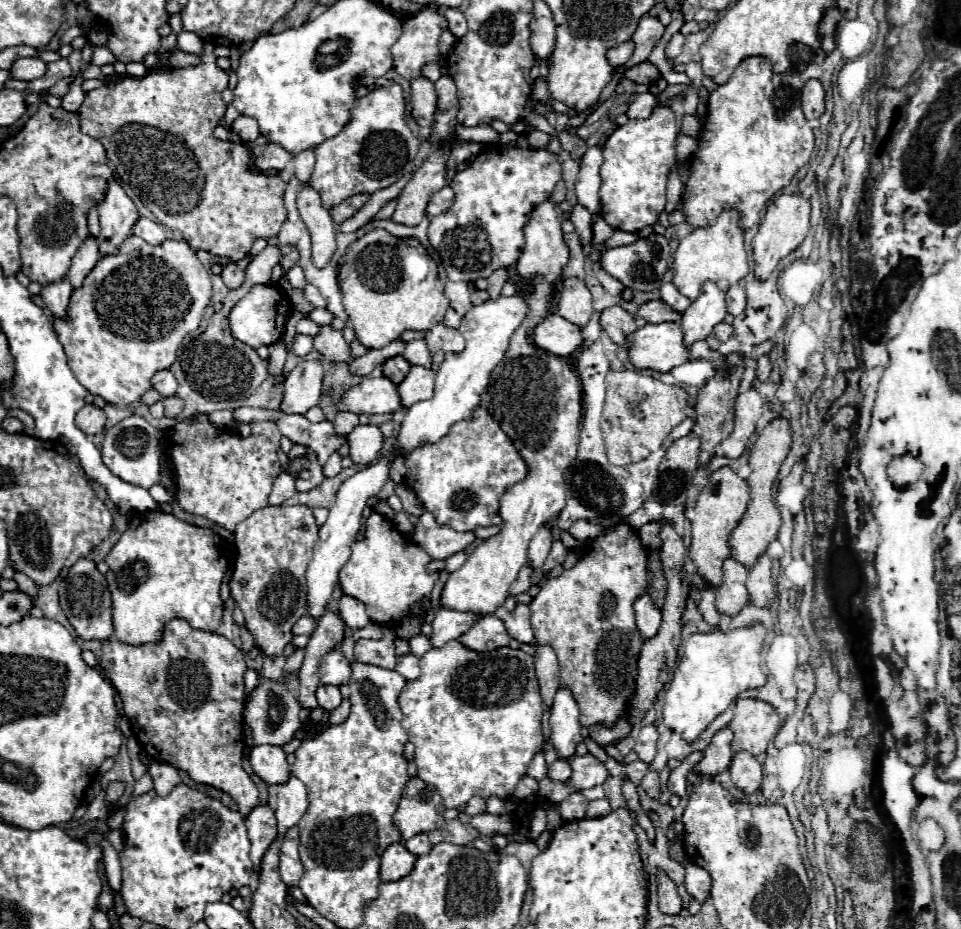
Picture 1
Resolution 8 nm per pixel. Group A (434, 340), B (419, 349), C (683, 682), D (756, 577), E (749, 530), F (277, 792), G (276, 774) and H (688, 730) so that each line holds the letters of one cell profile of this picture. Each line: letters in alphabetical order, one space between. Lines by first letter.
A
B
C H
D
E
F
G

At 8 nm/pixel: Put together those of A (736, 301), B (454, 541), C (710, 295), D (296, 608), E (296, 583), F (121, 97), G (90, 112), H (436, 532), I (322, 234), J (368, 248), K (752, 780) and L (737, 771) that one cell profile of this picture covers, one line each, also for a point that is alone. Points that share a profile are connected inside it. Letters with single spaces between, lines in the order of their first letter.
A
B H
C
D E
F G
I
J
K L

